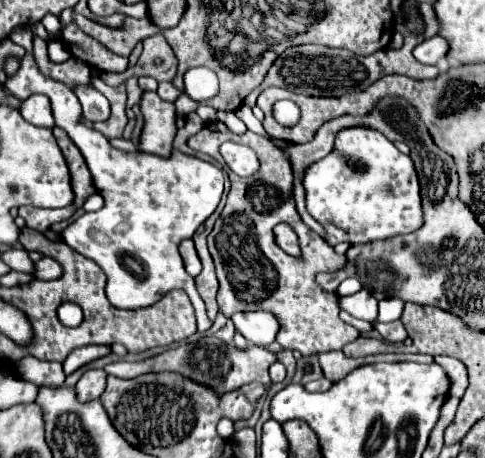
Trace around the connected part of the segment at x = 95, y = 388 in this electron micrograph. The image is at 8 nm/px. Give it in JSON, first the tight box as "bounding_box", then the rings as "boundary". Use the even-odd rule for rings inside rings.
{"bounding_box":[76,370,106,402],"boundary":[[[88,370],[76,384],[76,396],[80,402],[98,400],[106,386],[106,372],[104,370]]]}

